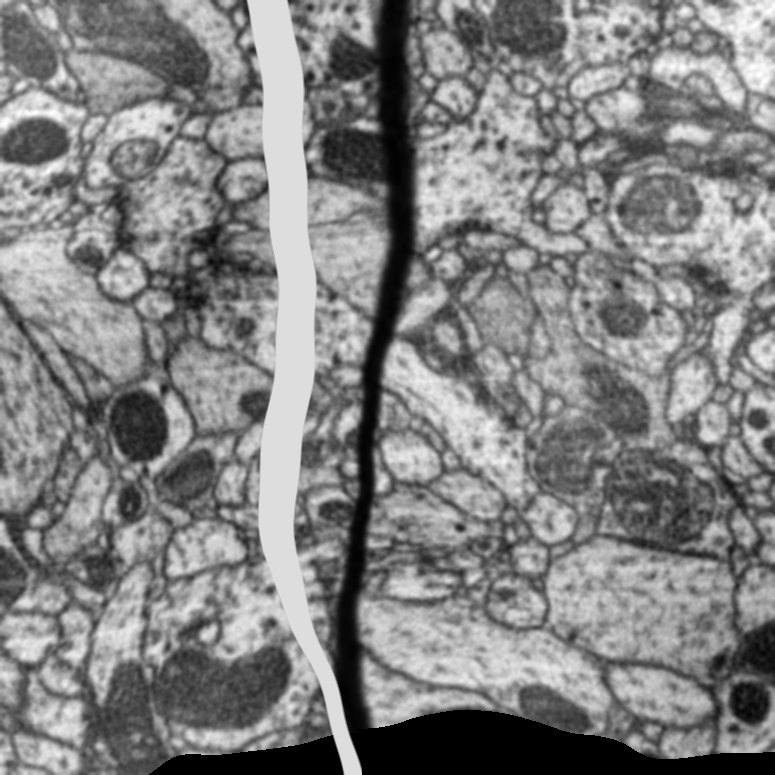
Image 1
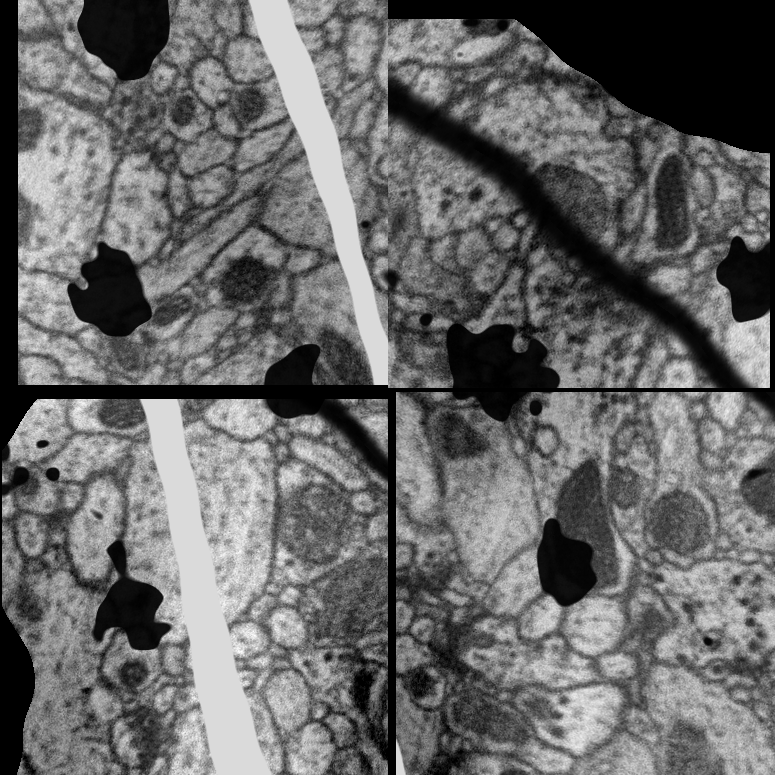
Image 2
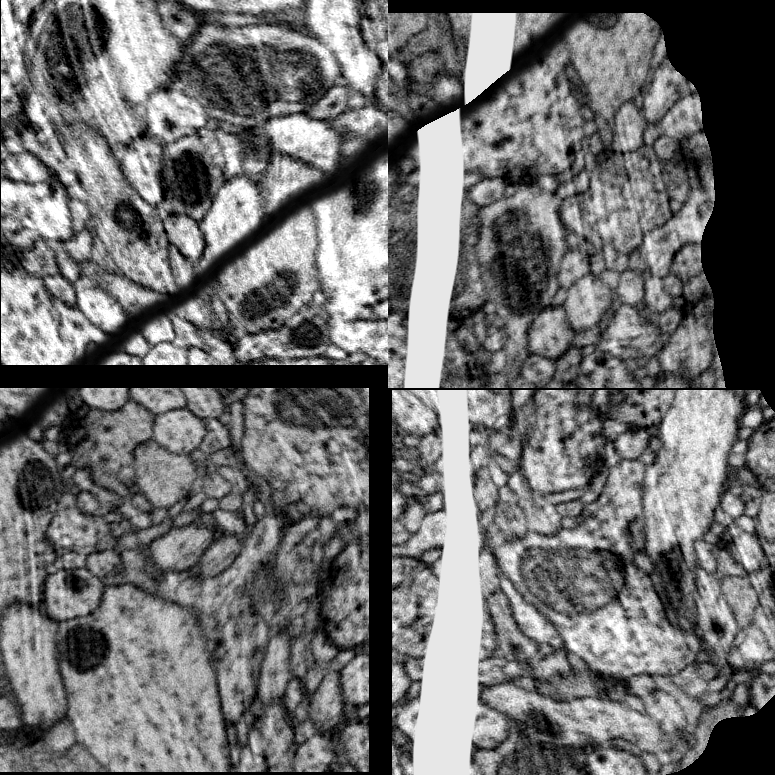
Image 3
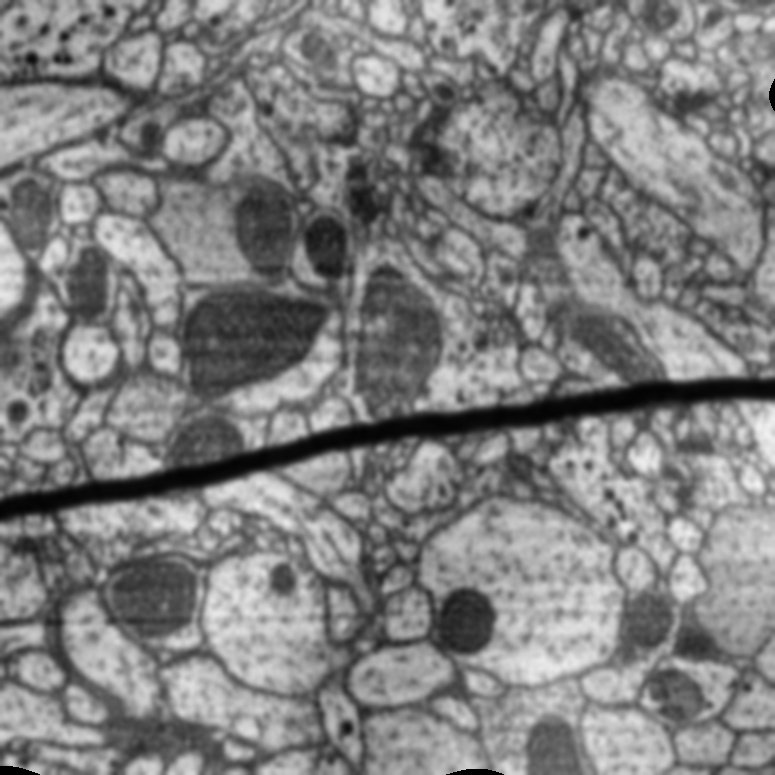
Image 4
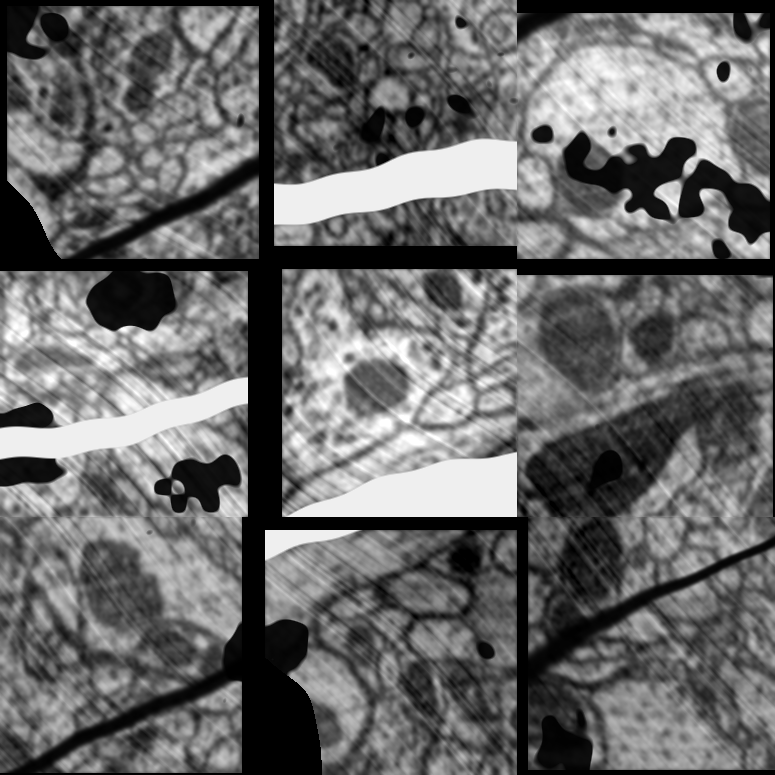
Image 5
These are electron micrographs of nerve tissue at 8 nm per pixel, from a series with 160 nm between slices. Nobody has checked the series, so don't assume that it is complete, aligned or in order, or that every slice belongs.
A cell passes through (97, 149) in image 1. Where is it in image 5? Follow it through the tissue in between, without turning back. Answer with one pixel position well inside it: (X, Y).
(453, 405)

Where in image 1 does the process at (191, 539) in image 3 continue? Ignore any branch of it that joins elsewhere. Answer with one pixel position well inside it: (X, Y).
(530, 560)

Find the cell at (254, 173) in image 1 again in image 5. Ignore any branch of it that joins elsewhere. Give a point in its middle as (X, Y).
(392, 622)

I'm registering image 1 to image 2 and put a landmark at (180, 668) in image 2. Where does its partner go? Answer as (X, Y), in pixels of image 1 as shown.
(509, 555)

